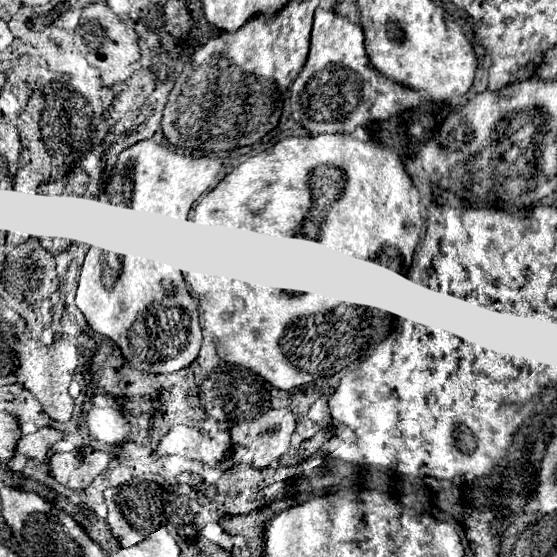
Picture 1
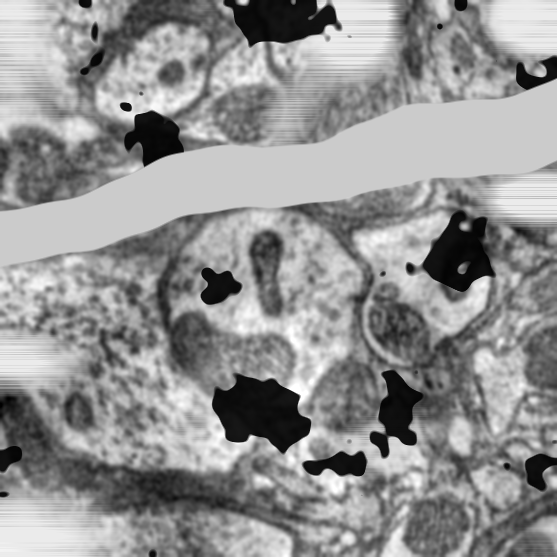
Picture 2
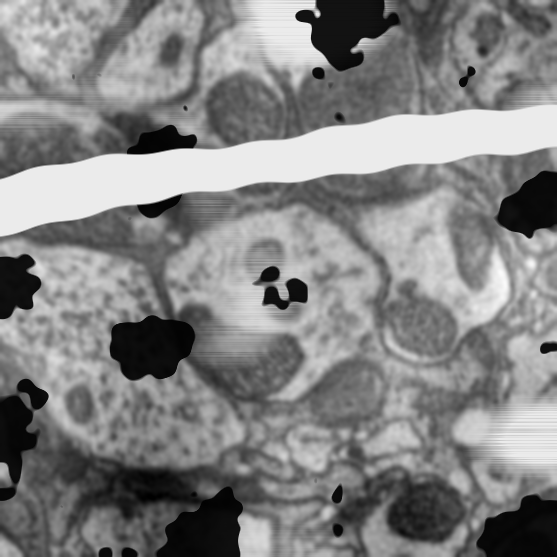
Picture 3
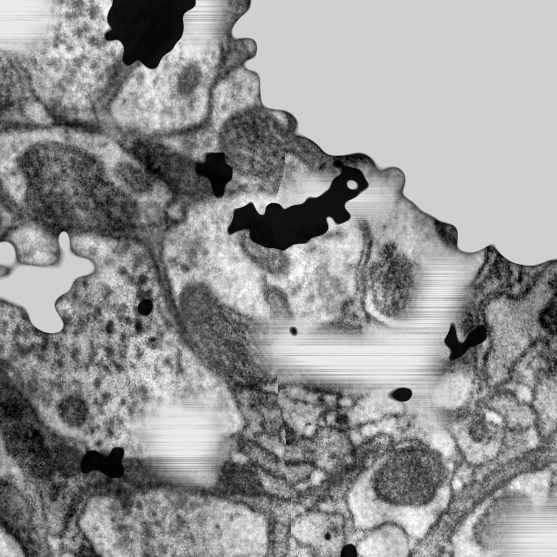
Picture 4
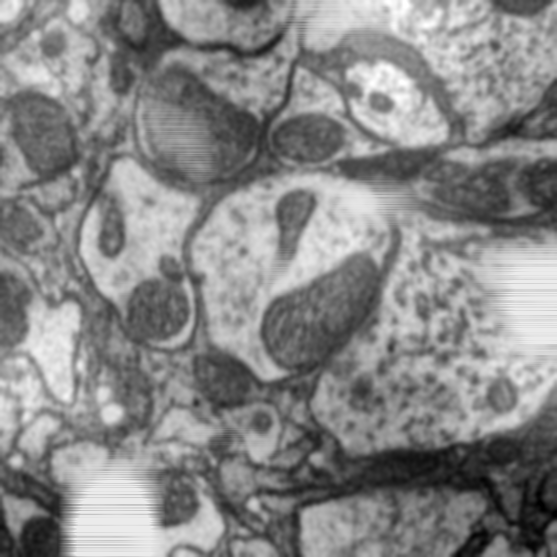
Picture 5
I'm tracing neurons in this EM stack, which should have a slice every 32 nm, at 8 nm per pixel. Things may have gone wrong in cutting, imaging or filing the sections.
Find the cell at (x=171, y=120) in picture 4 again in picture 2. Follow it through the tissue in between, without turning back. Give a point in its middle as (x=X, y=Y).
(x=156, y=81)

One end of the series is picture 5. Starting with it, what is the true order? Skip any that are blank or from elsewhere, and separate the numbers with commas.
5, 2, 1, 3, 4

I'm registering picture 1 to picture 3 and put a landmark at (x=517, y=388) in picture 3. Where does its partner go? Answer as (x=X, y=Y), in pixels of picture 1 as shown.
(x=61, y=391)

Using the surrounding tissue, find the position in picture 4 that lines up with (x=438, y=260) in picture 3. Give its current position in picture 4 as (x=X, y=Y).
(x=418, y=220)

